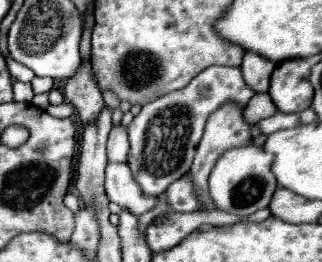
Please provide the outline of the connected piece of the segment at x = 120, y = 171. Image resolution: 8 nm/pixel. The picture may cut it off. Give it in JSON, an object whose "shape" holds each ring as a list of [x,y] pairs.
{"shape":[[[108,165],[106,167],[106,193],[112,203],[130,211],[136,217],[152,211],[158,205],[158,197],[144,195],[136,183],[128,165]]]}

